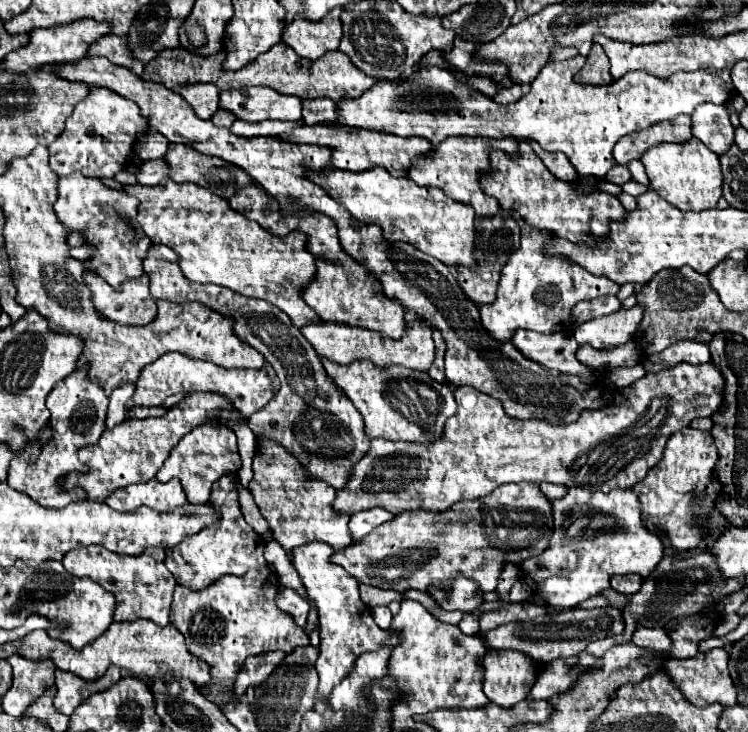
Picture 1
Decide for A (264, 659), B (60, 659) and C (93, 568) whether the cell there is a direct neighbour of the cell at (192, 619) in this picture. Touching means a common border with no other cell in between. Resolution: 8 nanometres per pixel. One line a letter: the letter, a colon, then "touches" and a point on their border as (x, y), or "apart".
A: touches (258, 654)
B: touches (189, 650)
C: touches (170, 603)

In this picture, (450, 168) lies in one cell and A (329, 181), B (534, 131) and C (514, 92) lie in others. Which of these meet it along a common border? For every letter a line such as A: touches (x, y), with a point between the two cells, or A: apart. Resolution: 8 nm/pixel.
A: touches (443, 193)
B: touches (476, 136)
C: apart

